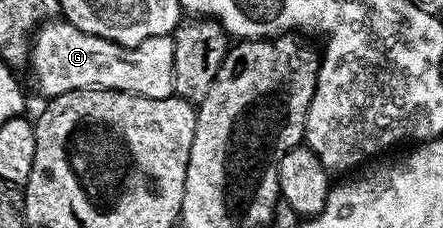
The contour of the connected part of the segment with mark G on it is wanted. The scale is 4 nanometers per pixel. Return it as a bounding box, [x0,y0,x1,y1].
[28,18,175,100]

